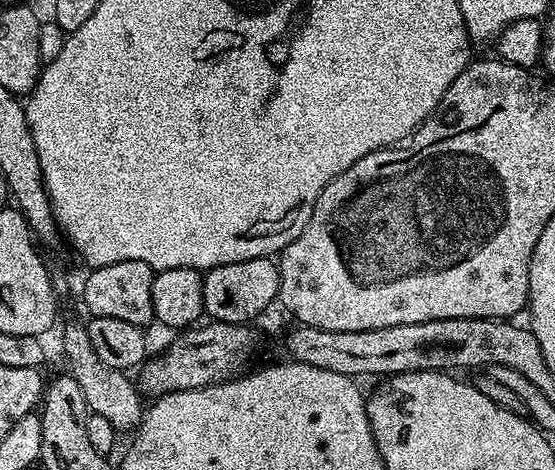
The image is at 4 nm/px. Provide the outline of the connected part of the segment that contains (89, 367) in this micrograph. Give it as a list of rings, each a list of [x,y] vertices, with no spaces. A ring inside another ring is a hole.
[[[71,321],[64,327],[61,349],[67,361],[66,370],[68,374],[79,381],[80,388],[83,389],[84,400],[87,401],[90,412],[107,418],[107,421],[111,421],[118,432],[123,433],[125,429],[136,428],[140,424],[143,414],[142,396],[134,382],[132,385],[129,381],[130,376],[128,374],[112,370],[96,356],[95,349],[92,348],[88,326],[84,322]]]

